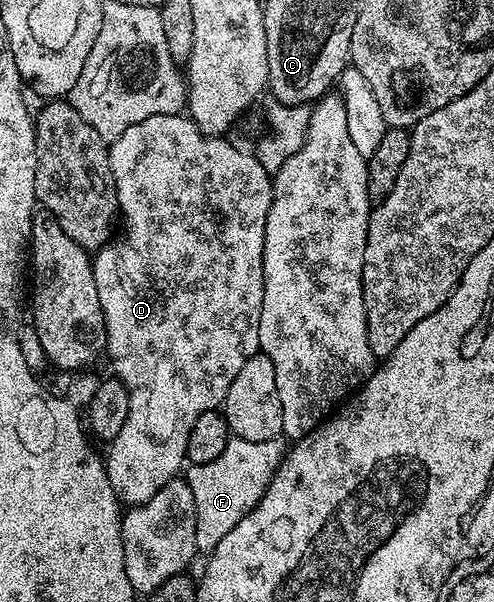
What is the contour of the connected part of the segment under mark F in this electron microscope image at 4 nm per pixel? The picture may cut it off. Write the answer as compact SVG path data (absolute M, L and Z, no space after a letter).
M236 436L228 440L225 450L221 450L213 462L191 464L186 469L185 479L189 490L193 490L195 503L195 546L200 553L210 554L217 542L221 542L221 538L225 538L225 534L229 534L229 530L233 530L233 526L261 502L288 447L283 436L269 438L269 442L245 442L245 438Z

